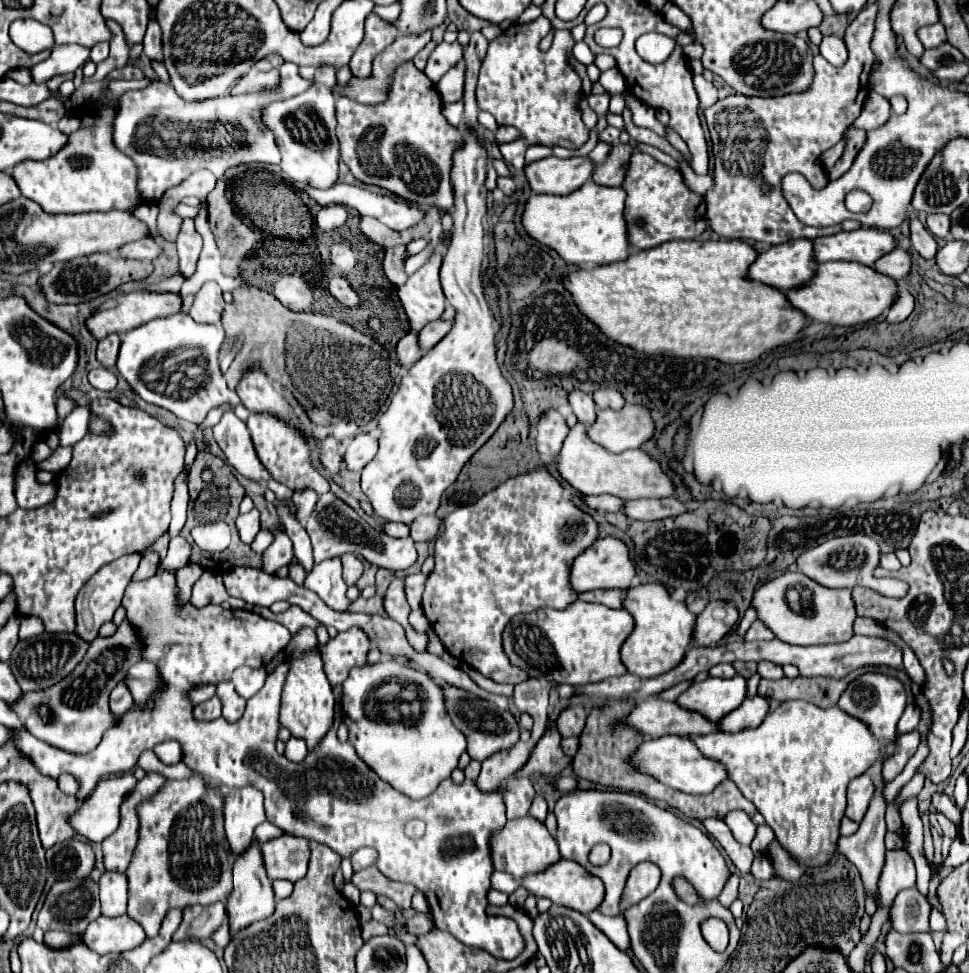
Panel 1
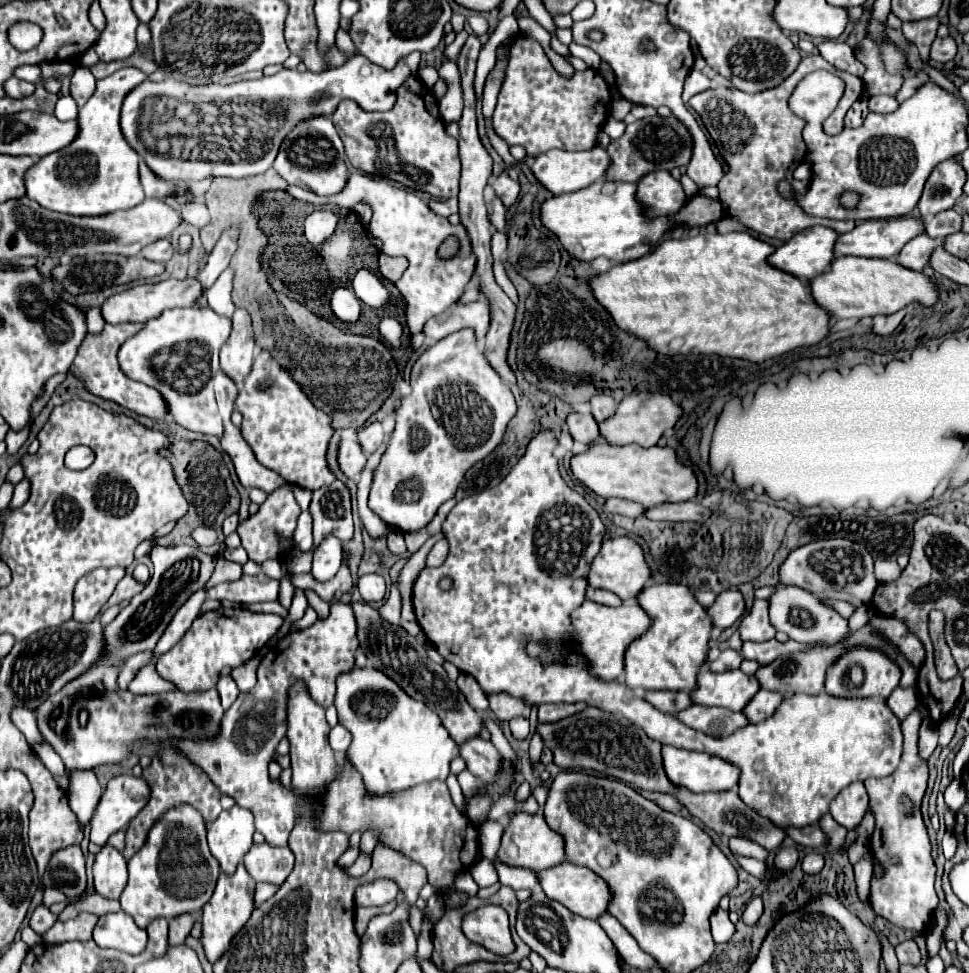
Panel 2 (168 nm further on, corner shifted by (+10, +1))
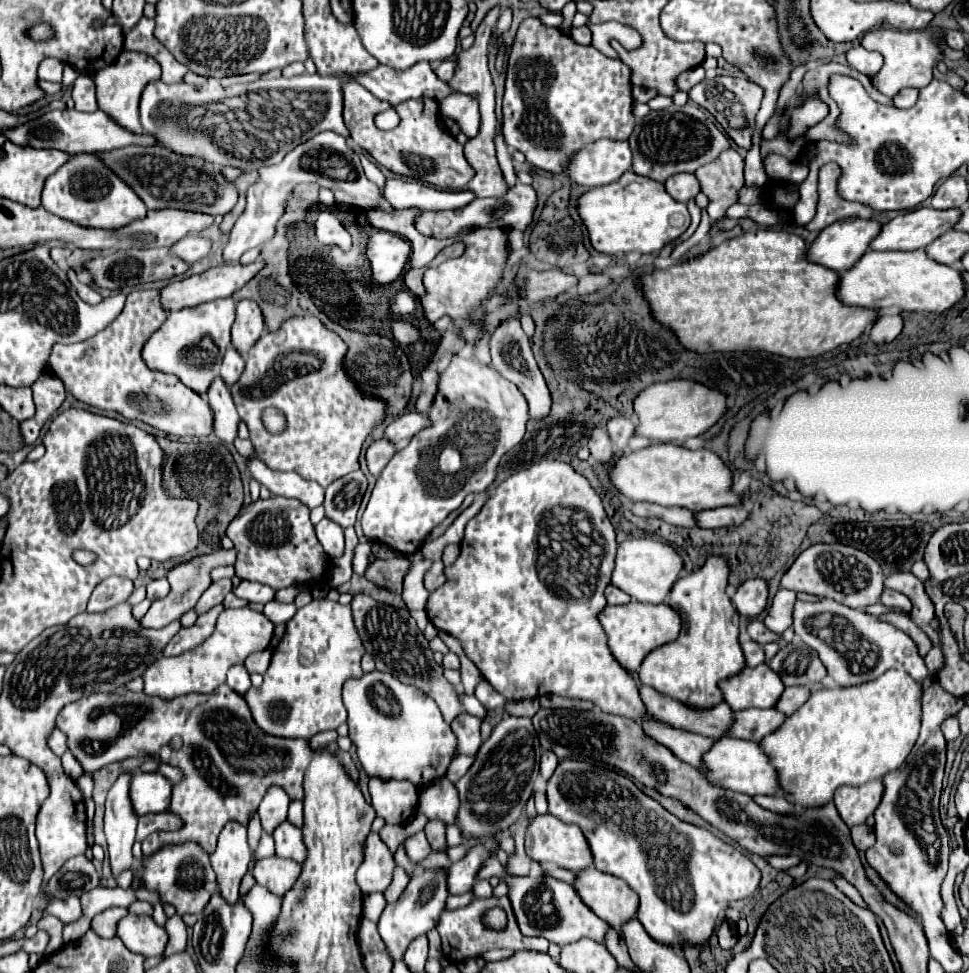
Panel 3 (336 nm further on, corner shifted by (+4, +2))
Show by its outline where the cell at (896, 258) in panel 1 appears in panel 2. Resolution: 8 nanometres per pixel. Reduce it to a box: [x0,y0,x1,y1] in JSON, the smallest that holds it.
[895,234,943,272]

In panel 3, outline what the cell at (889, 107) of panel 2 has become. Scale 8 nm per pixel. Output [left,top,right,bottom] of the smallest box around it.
[893,89,919,109]

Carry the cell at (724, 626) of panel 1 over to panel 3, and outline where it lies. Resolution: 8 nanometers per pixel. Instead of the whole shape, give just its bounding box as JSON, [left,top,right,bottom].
[731,579,769,619]

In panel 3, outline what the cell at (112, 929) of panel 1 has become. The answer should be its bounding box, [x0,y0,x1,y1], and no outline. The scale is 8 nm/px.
[117,915,169,957]

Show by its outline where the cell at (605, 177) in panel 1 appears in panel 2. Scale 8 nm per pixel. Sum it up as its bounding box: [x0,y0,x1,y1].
[605,116,691,182]

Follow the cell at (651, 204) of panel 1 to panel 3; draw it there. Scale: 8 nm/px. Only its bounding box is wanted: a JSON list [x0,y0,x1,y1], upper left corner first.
[665,173,701,203]

